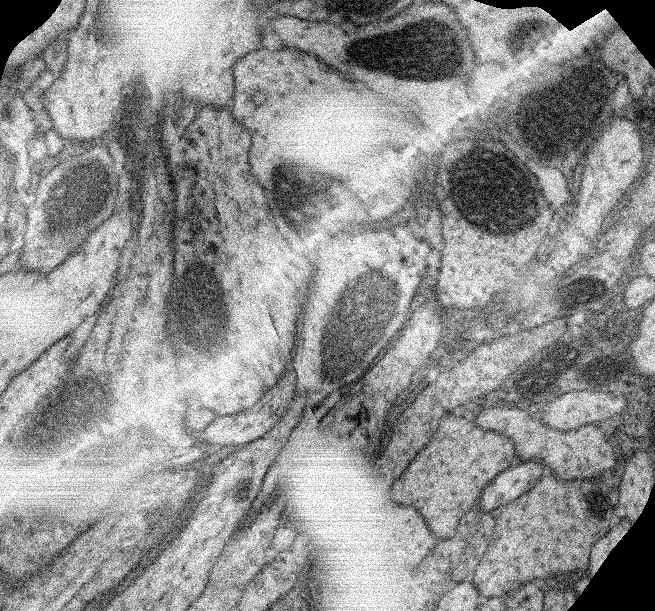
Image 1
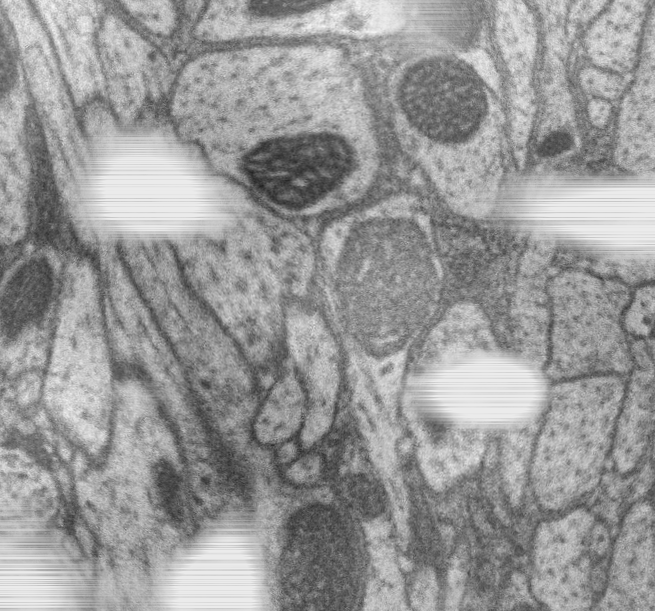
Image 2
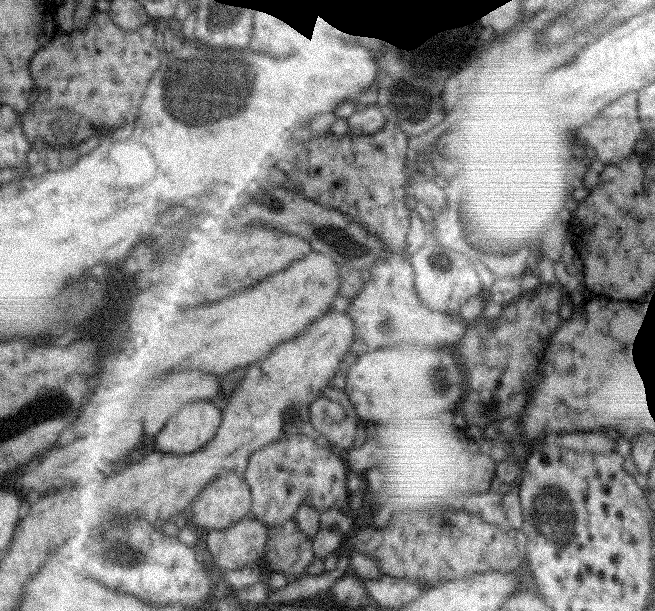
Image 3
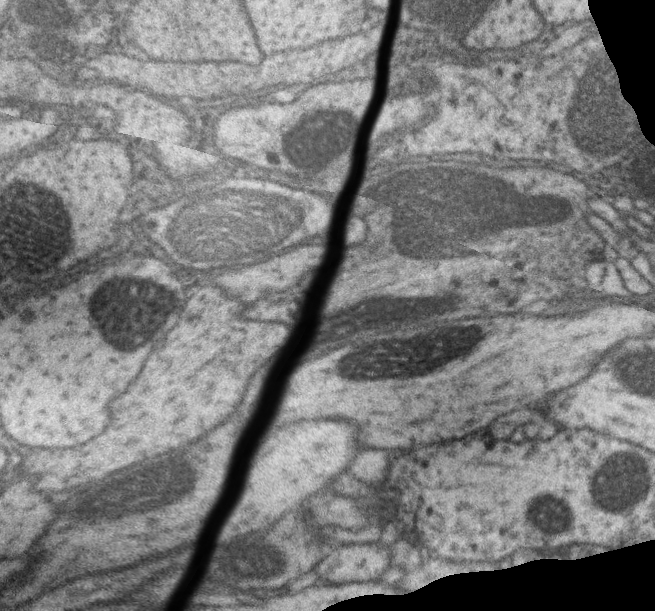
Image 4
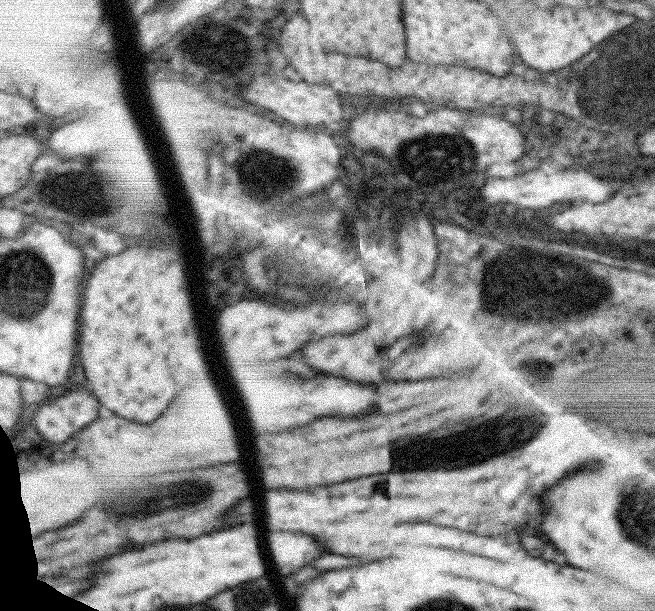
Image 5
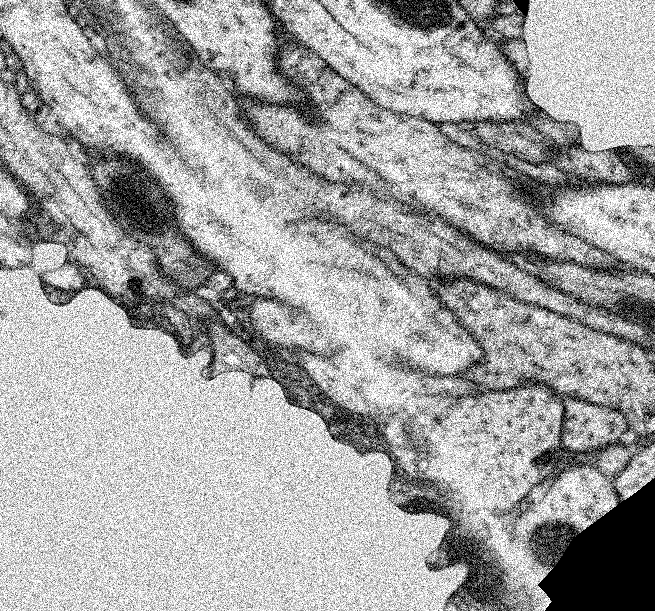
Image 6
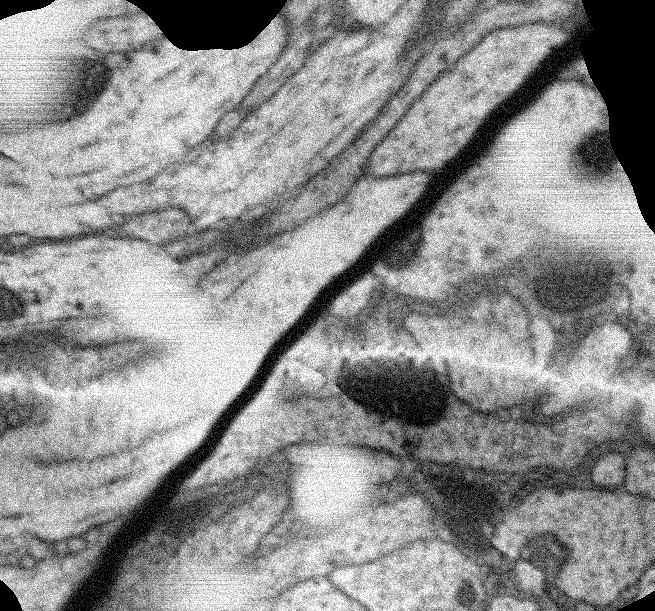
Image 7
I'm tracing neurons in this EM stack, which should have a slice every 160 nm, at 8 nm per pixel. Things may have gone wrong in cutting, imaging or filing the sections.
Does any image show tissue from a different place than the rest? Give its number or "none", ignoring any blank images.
3

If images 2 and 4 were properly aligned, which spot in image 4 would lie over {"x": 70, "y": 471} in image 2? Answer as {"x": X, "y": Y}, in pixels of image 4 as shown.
{"x": 435, "y": 440}

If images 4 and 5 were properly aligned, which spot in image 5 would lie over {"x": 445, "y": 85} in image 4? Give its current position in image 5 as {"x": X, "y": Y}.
{"x": 593, "y": 180}

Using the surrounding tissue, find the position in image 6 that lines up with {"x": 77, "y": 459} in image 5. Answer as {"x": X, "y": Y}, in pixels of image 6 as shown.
{"x": 634, "y": 374}

